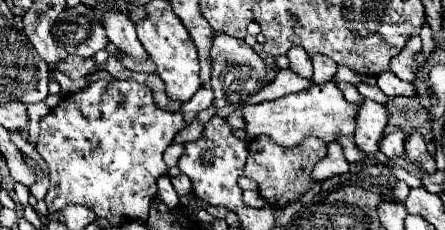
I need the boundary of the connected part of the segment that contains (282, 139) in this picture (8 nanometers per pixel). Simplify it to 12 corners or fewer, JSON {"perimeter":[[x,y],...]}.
{"perimeter":[[335,83],[245,105],[249,139],[287,149],[339,139],[349,163],[353,143],[353,109]]}

